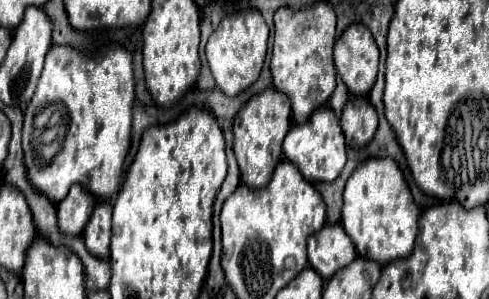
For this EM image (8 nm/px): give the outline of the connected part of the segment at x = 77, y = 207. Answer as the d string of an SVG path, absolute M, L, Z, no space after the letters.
M71 187L67 199L63 199L63 203L57 205L59 229L65 235L81 235L83 227L91 217L95 203L97 199L93 195L87 195L83 187Z

